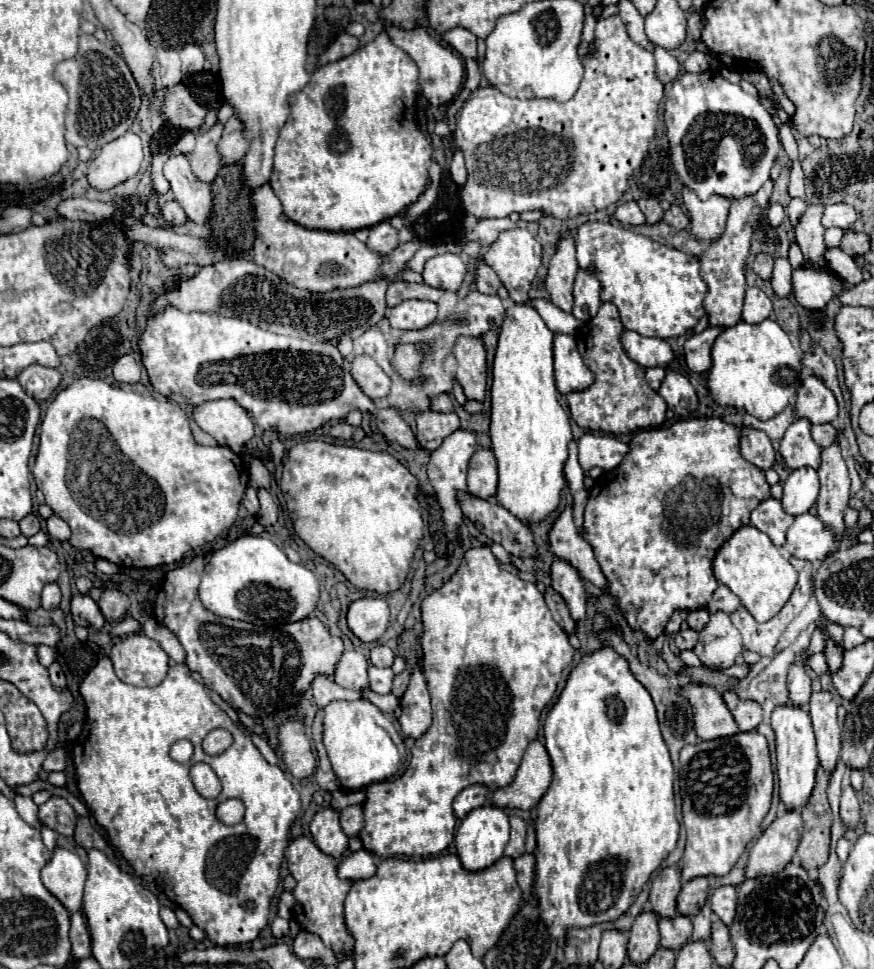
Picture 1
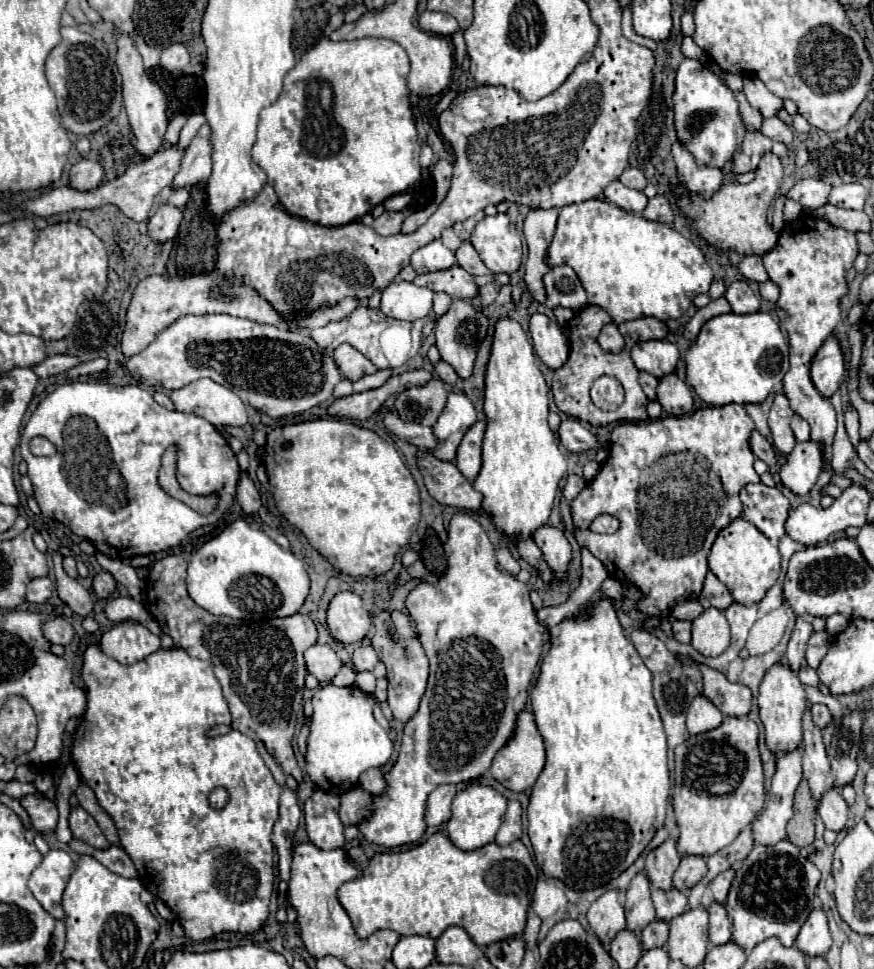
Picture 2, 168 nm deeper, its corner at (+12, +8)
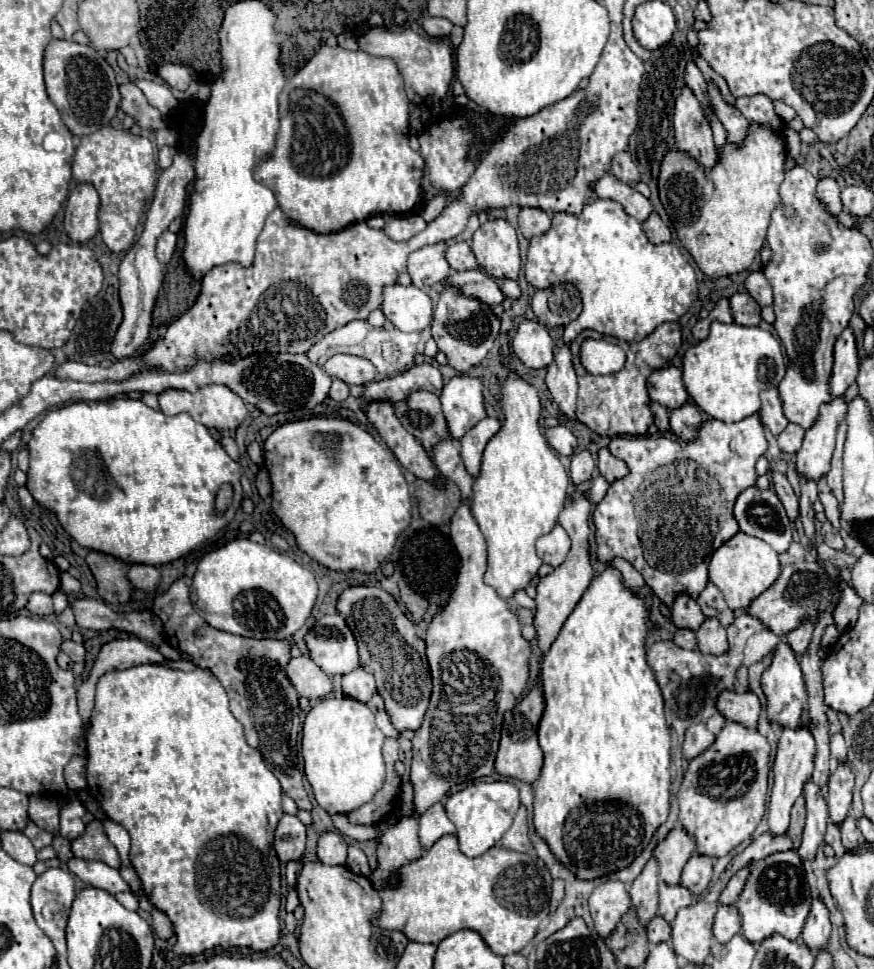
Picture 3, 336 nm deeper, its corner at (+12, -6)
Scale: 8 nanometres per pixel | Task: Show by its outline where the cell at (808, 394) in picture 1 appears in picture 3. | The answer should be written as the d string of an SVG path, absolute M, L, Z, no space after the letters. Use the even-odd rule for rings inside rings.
M846 328L836 344L834 344L834 366L832 366L832 376L830 376L830 394L834 398L842 396L846 388L856 382L858 376L858 354L856 354L856 344L852 330Z

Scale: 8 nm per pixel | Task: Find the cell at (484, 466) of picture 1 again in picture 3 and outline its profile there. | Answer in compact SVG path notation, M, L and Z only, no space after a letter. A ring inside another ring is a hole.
M484 418L478 422L472 430L464 434L460 440L460 456L464 460L464 466L470 476L478 476L480 472L480 462L482 462L482 452L486 442L500 430L500 420L496 418Z

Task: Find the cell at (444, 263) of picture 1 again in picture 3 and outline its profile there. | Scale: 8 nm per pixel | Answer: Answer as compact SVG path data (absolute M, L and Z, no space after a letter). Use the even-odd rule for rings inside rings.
M424 246L408 256L408 274L412 284L426 290L450 276L450 266L438 246Z

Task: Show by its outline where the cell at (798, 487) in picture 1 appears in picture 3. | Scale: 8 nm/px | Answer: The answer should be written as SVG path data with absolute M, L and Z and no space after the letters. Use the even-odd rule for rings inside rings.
M834 398L830 404L824 404L820 418L812 428L806 430L802 448L796 452L796 472L808 482L818 482L830 470L830 458L834 452L836 426L846 416L848 408L844 398Z

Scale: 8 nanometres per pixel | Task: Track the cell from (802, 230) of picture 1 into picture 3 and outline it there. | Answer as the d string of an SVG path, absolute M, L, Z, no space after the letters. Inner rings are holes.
M822 178L816 188L816 198L820 204L832 214L838 216L842 212L842 202L840 202L840 186L834 178Z

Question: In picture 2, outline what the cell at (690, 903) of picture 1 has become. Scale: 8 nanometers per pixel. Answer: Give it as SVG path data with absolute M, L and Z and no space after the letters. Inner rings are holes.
M682 856L678 870L674 872L674 888L688 892L708 872L704 856Z

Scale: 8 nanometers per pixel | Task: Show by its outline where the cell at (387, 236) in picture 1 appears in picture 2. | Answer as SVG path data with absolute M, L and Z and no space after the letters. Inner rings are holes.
M384 212L374 220L374 230L382 236L392 236L398 234L404 222L404 212Z

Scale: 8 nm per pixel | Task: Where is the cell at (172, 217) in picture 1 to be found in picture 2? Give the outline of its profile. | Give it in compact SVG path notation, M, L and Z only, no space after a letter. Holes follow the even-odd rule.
M164 204L156 210L156 214L148 220L148 236L156 244L164 244L172 240L182 222L182 210L170 204Z

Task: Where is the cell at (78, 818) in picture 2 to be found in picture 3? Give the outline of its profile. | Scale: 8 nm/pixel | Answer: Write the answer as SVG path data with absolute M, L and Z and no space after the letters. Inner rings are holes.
M92 820L90 824L86 824L84 834L74 838L70 844L72 844L72 854L76 858L100 860L112 868L120 868L120 856L116 848L108 842L100 820Z

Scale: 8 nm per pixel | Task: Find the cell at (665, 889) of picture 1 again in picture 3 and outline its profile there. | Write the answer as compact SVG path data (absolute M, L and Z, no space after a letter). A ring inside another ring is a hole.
M674 828L664 842L654 848L654 858L660 866L660 880L668 886L676 886L680 882L680 872L684 864L690 860L694 852L692 836L682 828Z

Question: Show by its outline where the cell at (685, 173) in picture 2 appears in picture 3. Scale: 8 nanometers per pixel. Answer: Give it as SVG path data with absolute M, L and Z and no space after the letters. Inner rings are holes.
M684 88L682 96L676 100L674 110L674 136L676 148L688 154L698 166L712 170L716 166L716 146L712 140L712 130L704 112L694 98L694 94Z

